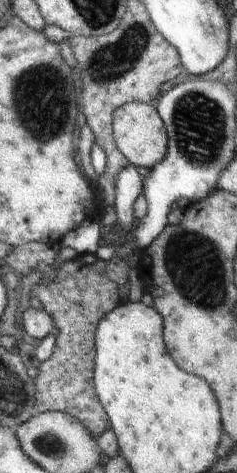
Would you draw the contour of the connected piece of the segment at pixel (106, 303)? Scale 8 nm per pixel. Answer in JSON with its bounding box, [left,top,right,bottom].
[30,254,120,437]

